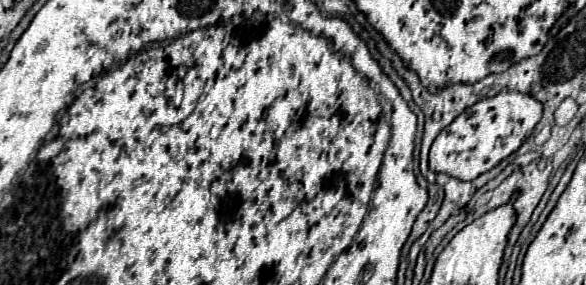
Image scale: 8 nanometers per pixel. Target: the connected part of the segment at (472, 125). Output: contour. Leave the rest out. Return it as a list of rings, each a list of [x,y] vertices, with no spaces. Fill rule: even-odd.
[[[501,91],[495,97],[481,99],[473,107],[465,109],[451,125],[447,125],[437,135],[437,139],[433,141],[431,151],[429,151],[429,169],[435,173],[447,173],[459,181],[473,181],[479,175],[483,175],[485,171],[499,165],[511,153],[515,153],[525,143],[525,139],[533,131],[533,127],[541,121],[541,113],[543,113],[543,105],[533,95],[519,93],[519,91]]]

